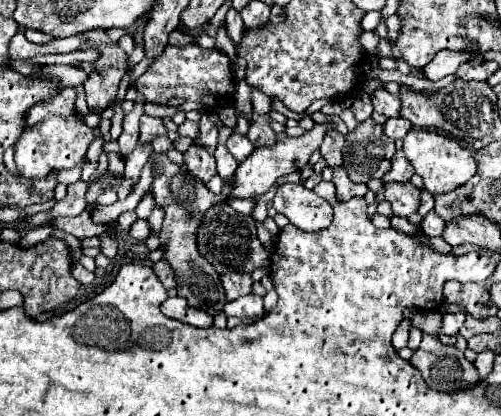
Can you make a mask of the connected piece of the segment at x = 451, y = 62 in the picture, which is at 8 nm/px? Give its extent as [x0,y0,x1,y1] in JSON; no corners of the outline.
[425,51,469,81]

